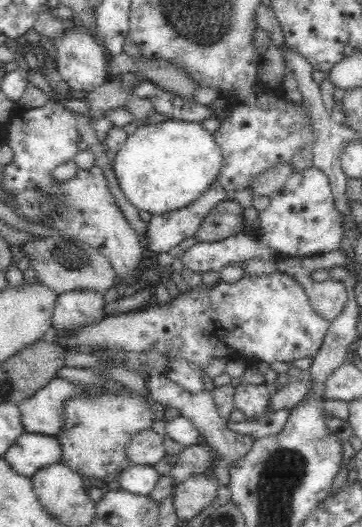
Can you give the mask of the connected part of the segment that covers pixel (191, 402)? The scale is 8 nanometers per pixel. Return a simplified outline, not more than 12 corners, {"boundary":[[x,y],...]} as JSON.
{"boundary":[[169,373],[145,377],[149,397],[176,408],[225,464],[254,438],[227,428],[211,391],[193,394]]}

